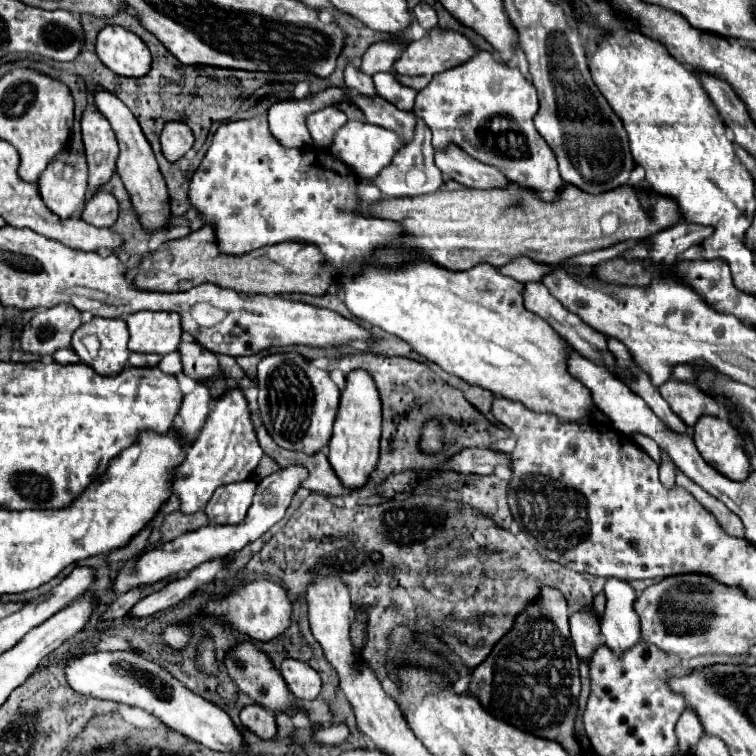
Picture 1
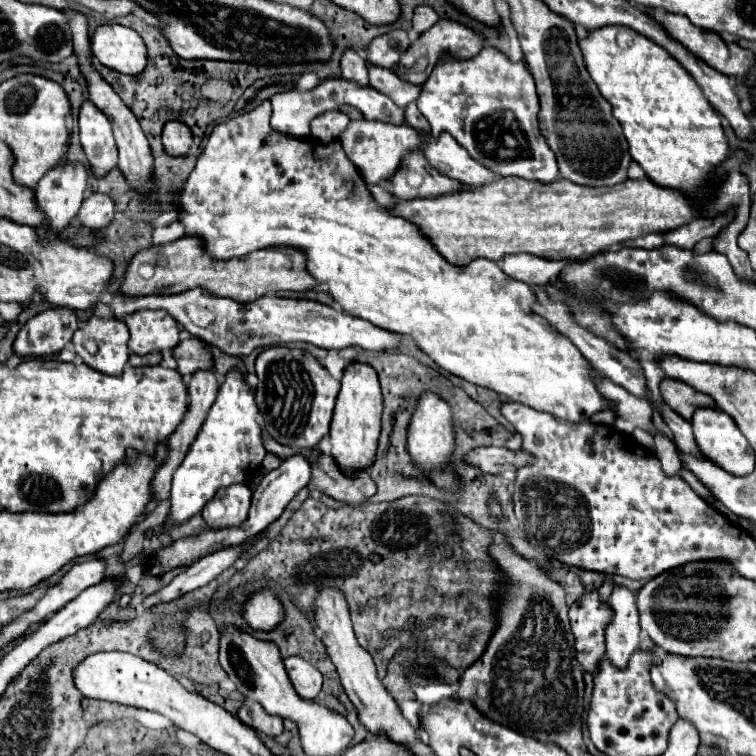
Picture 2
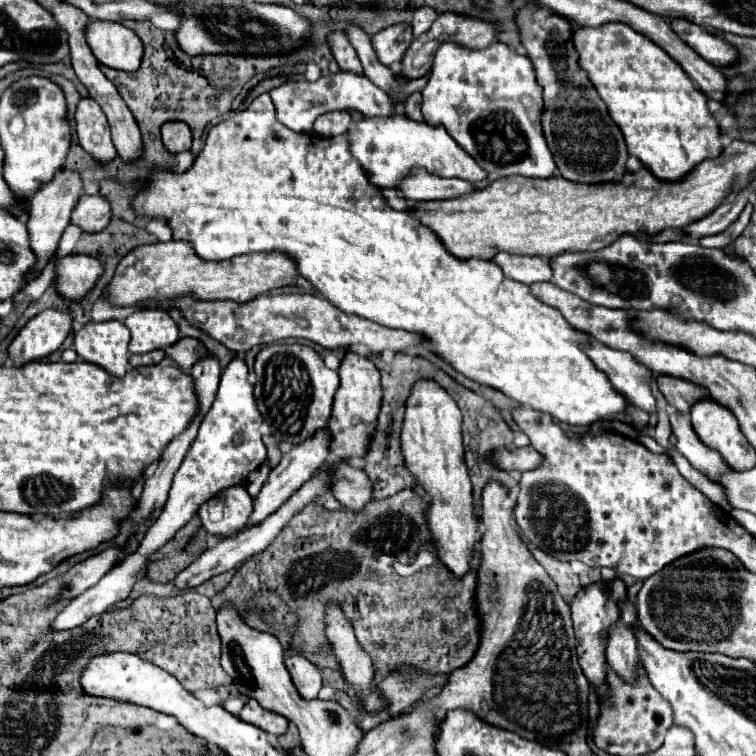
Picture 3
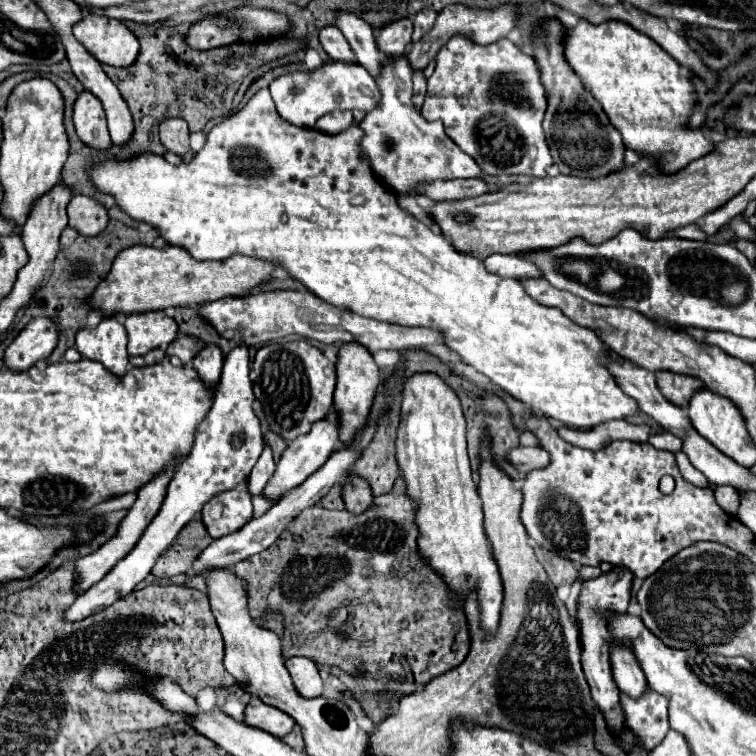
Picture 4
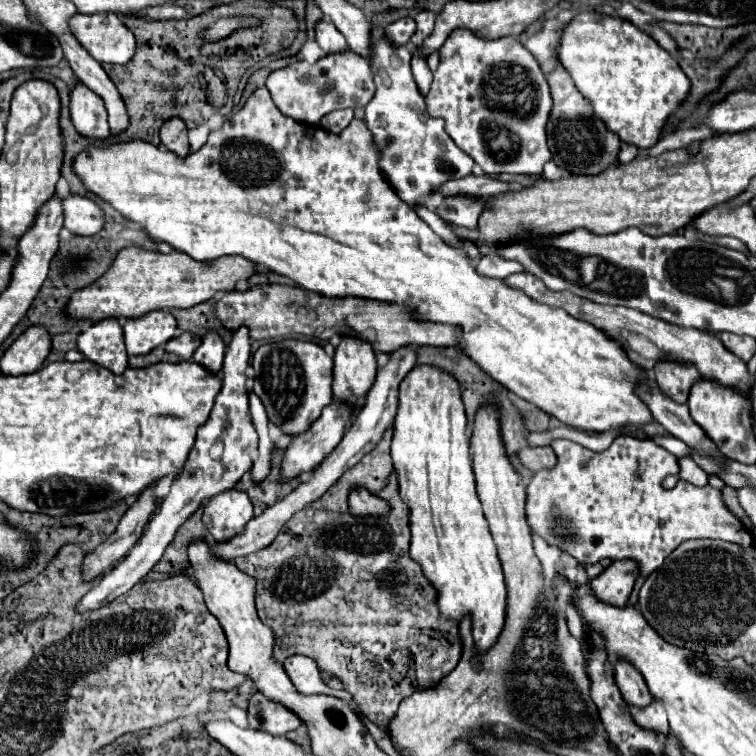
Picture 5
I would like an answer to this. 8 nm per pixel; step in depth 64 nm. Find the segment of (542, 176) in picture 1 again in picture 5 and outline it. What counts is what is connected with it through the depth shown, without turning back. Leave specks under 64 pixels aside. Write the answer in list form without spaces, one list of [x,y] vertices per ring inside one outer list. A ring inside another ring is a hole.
[[[466,28],[454,30],[440,48],[440,66],[434,72],[434,82],[426,94],[430,116],[446,120],[446,132],[486,174],[542,174],[544,164],[550,160],[546,144],[546,124],[552,110],[552,96],[546,76],[524,44],[512,36],[488,40],[480,38]]]

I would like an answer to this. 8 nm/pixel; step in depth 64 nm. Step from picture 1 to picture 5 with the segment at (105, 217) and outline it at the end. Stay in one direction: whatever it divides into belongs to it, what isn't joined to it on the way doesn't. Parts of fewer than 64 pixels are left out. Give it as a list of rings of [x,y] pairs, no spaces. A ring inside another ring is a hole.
[[[70,194],[62,200],[64,228],[78,236],[94,236],[104,226],[104,212],[98,204],[86,196]]]

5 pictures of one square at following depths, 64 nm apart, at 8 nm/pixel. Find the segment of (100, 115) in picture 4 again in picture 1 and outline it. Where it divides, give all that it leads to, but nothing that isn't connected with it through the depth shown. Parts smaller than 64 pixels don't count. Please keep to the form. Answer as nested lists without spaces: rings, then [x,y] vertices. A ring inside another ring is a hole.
[[[88,106],[82,114],[82,142],[90,168],[88,188],[94,190],[106,184],[116,172],[118,142],[108,120],[104,120],[104,116],[100,116],[100,112],[92,106]]]

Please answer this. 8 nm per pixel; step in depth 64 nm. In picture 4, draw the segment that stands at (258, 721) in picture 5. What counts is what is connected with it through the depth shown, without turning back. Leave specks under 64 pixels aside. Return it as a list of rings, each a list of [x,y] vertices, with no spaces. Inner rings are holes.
[[[252,696],[252,700],[248,702],[246,712],[244,712],[244,722],[250,726],[256,726],[276,738],[286,736],[296,726],[296,722],[286,712],[264,704],[258,696]]]

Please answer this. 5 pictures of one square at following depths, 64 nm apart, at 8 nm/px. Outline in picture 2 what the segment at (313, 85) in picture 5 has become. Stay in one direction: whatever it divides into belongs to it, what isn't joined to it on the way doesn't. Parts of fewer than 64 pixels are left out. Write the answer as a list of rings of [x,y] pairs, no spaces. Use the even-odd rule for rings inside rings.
[[[328,78],[322,84],[314,86],[312,90],[284,90],[278,92],[270,98],[272,102],[272,128],[276,128],[278,132],[284,134],[292,134],[296,138],[308,138],[310,136],[310,122],[326,110],[338,110],[342,104],[354,106],[358,108],[366,120],[382,120],[382,122],[392,122],[392,124],[402,124],[404,122],[404,112],[392,102],[388,100],[388,96],[384,96],[382,92],[378,92],[372,86],[360,86],[352,80],[344,80],[344,78]]]

